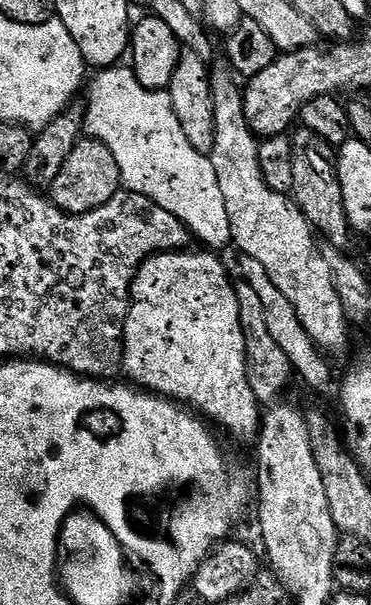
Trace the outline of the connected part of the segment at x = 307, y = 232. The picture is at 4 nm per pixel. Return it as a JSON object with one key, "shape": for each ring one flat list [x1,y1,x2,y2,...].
{"shape":[[231,71,211,73,212,78,212,97,214,98,214,146,211,150,212,165,214,166,214,174,218,174,218,187,222,189,222,198,226,202,226,214,230,214,230,230,232,231,232,244,240,247,239,250,243,255,254,258,259,264,266,269,266,274,270,274,270,279,274,281,274,286,278,286,278,290,282,290,282,294,286,294,286,298,290,298,290,303,294,306,294,310,298,310,298,319,302,322,302,326,306,326,306,334,310,334,313,342,320,347,325,353,340,352,348,344,348,328,350,329,350,321,346,310,342,306,342,298,338,296,338,290,334,284,334,274,330,274,330,266,326,266,326,258,324,257,321,245,316,245,318,241,317,233,314,231,307,218,302,214,302,210,296,205,291,195,275,192,270,190,270,186,266,186,264,175,262,174,262,166,258,162,258,150,260,145,258,137,248,125,248,110,244,103,244,94,241,85,238,83,237,77]]}

